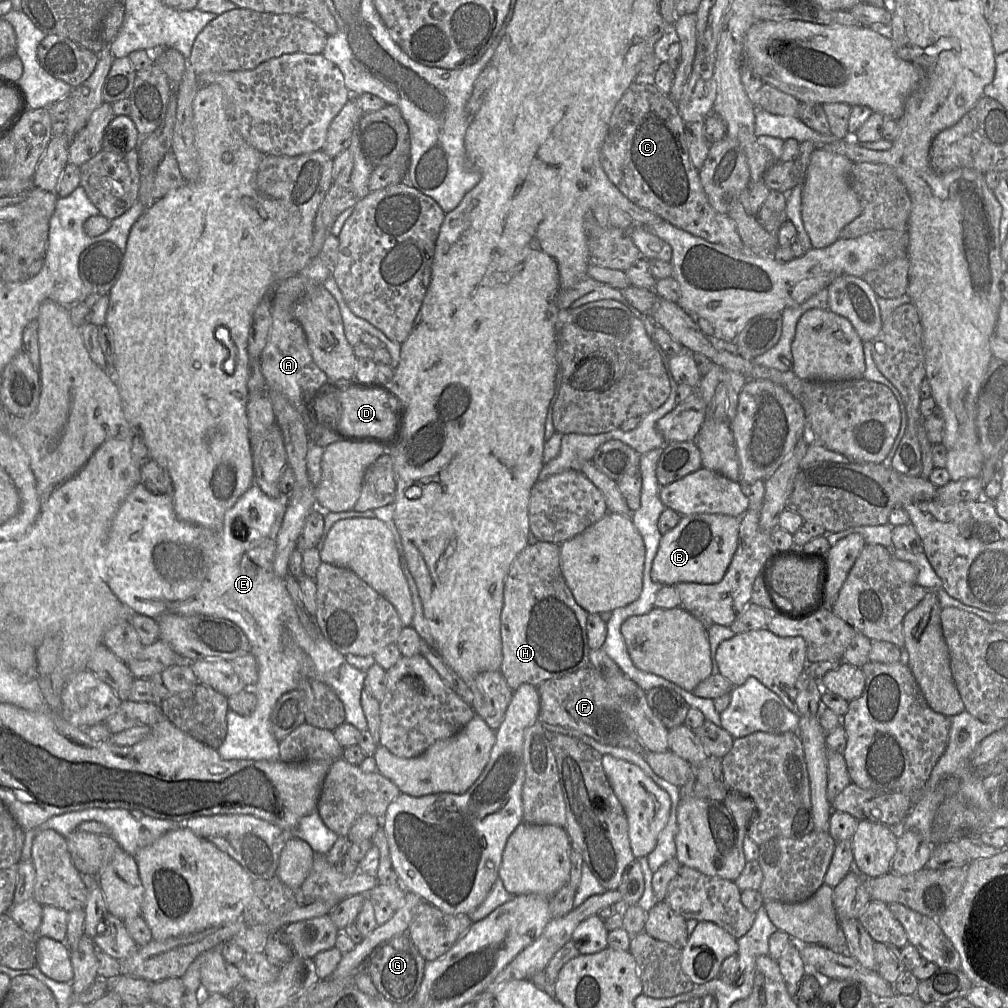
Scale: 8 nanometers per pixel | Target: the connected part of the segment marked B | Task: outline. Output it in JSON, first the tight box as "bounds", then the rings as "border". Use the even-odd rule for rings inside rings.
{"bounds":[651,514,740,586],"border":[[[721,514],[683,516],[676,527],[662,535],[652,564],[651,578],[664,586],[678,583],[719,583],[736,552],[740,518]]]}

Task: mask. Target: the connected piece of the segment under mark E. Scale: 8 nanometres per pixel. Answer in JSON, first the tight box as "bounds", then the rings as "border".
{"bounds":[97,482,368,760],"border":[[[141,482],[138,483],[127,495],[119,507],[109,533],[108,541],[102,548],[101,554],[97,557],[97,569],[102,579],[107,583],[117,598],[129,609],[131,613],[142,614],[154,619],[171,613],[178,615],[207,614],[228,619],[237,624],[248,638],[251,645],[251,652],[258,666],[258,680],[253,686],[248,686],[247,691],[253,693],[257,698],[257,704],[254,711],[248,716],[242,716],[228,709],[226,715],[227,735],[217,752],[223,760],[279,760],[279,745],[272,734],[270,726],[270,716],[278,699],[285,693],[298,689],[300,681],[303,678],[315,678],[330,686],[344,705],[345,722],[352,724],[359,731],[368,729],[367,720],[361,706],[361,693],[364,686],[366,672],[361,671],[346,661],[345,655],[337,651],[318,630],[312,619],[312,628],[306,629],[297,614],[295,605],[290,594],[287,591],[285,578],[279,578],[274,572],[274,555],[276,551],[276,541],[281,524],[288,506],[289,494],[281,493],[278,497],[269,497],[256,484],[253,485],[235,502],[235,504],[226,512],[224,517],[224,526],[221,530],[213,530],[192,524],[181,520],[175,513],[172,496],[166,494],[153,494]]]}

